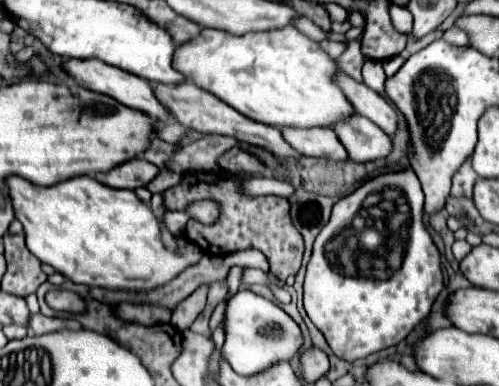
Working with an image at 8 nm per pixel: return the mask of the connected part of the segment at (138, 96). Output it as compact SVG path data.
M69 59L65 63L65 69L67 73L85 89L91 89L91 91L97 91L97 93L103 93L103 95L109 95L113 97L115 101L119 101L121 105L125 107L131 107L135 111L141 111L145 115L149 115L151 119L159 121L159 123L167 123L171 117L169 117L169 111L167 107L155 97L155 89L151 83L147 83L147 79L139 79L123 69L117 69L117 67L111 67L107 63L99 63L99 59L87 59L87 61L81 61L81 59Z

